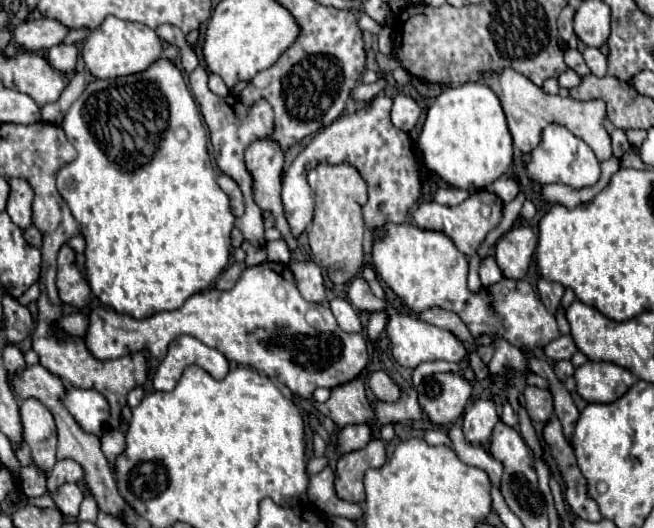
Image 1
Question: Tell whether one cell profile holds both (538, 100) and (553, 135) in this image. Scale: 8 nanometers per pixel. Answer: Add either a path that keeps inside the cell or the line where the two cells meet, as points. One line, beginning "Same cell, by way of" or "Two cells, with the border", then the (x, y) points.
Two cells, with the border (527, 156), (540, 144), (541, 134), (552, 123), (564, 125), (568, 131), (571, 131), (576, 137), (587, 143), (591, 149)

